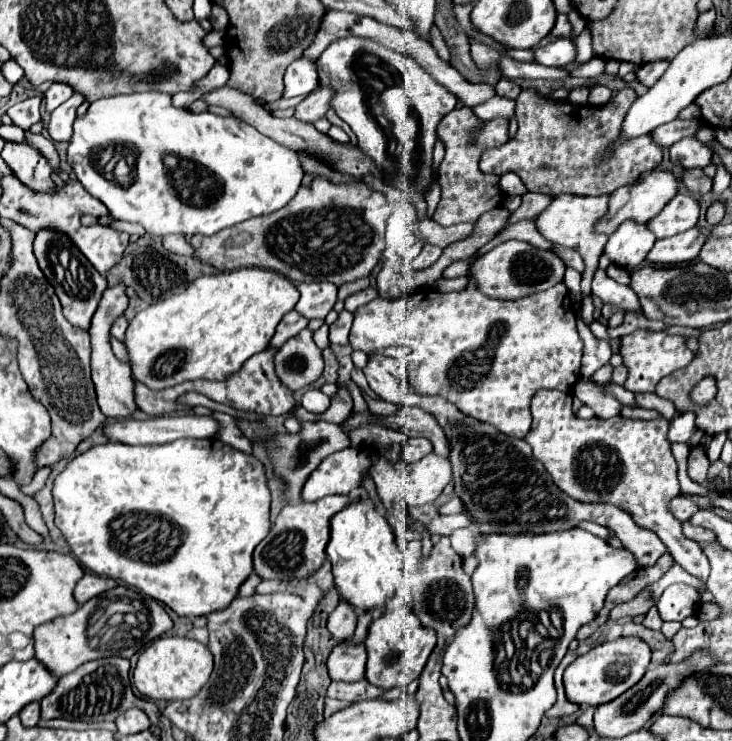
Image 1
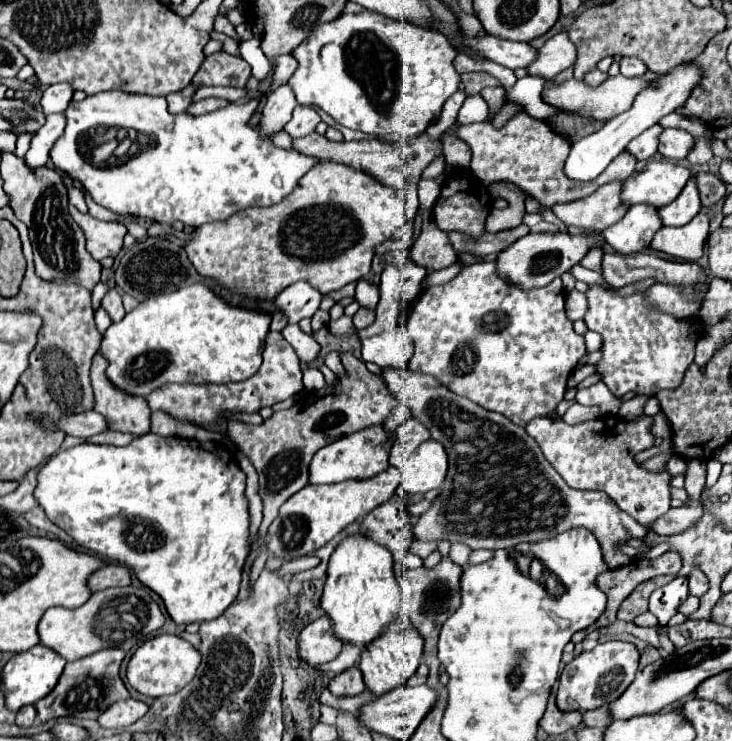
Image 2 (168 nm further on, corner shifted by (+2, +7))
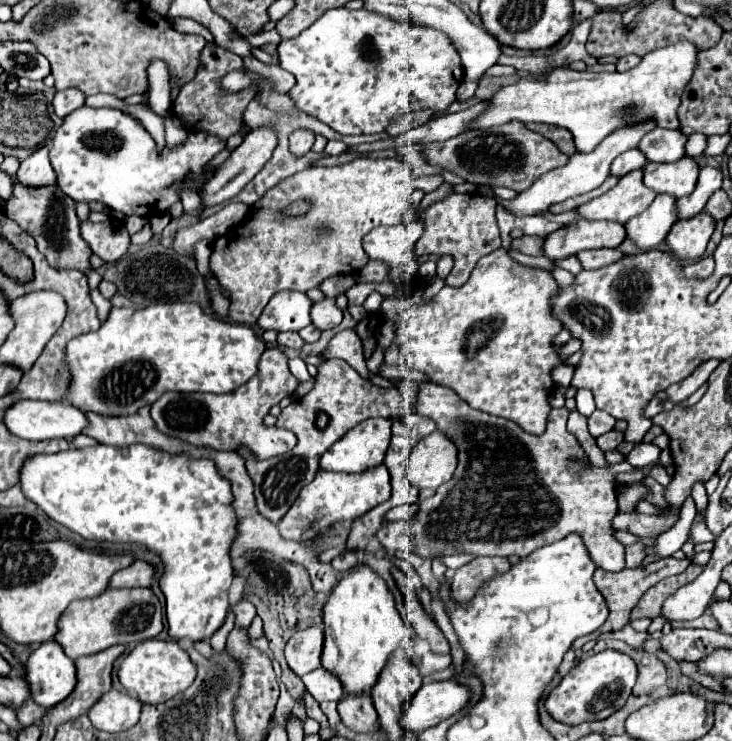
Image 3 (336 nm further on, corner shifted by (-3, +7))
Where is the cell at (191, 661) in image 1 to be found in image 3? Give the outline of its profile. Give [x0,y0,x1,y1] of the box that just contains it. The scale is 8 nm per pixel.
[118,640,196,704]

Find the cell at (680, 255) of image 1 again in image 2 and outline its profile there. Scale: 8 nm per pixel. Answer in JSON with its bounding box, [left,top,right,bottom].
[649,212,709,262]

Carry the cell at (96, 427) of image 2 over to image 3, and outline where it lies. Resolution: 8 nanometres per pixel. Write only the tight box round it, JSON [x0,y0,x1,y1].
[4,400,88,440]

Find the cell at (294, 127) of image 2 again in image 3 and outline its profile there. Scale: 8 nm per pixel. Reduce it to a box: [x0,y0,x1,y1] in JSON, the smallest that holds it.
[290,128,314,158]

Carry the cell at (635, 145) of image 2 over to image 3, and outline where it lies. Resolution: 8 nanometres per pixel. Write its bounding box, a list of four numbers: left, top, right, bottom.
[610,148,646,176]

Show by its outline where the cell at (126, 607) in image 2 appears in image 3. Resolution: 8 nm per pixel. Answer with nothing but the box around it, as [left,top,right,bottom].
[56,588,162,660]

